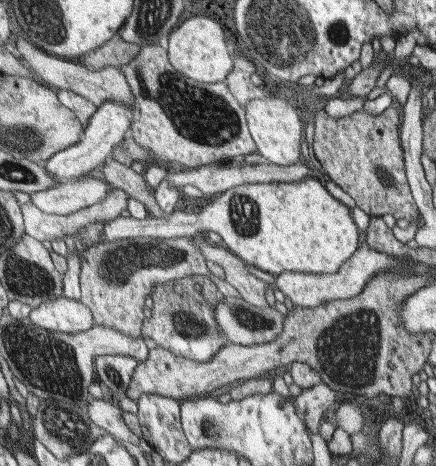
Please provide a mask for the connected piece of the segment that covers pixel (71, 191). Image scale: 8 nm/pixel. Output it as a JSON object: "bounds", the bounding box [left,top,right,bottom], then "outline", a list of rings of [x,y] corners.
{"bounds":[30,178,114,215],"outline":[[[82,178],[41,192],[30,194],[31,204],[41,212],[55,215],[71,215],[83,208],[101,203],[114,187],[105,180]]]}

